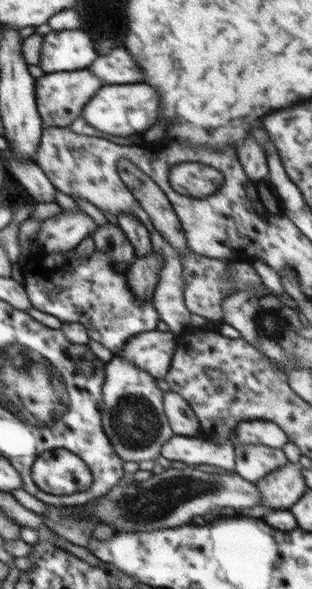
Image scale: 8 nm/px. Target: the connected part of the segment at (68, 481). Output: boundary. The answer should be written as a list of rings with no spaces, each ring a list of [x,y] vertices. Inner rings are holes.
[[[60,447],[45,451],[31,470],[36,485],[52,495],[72,495],[87,490],[93,480],[83,459]]]

